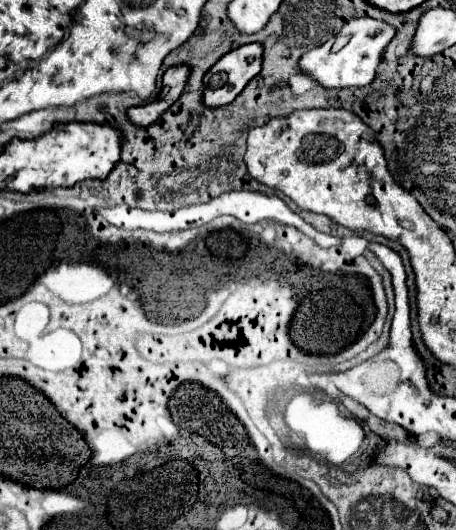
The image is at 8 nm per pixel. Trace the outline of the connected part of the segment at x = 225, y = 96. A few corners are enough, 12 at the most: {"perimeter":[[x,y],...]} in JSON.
{"perimeter":[[262,46],[230,50],[204,74],[202,102],[230,104],[260,72]]}

